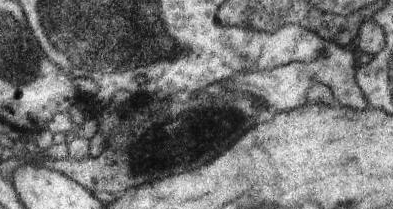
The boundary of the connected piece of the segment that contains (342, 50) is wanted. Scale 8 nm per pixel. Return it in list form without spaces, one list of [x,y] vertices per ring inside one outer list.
[[[355,38],[349,45],[341,47],[333,42],[326,43],[326,49],[319,57],[307,63],[293,62],[285,66],[274,67],[263,71],[245,72],[234,75],[233,78],[226,80],[225,84],[228,91],[248,92],[255,95],[265,103],[266,106],[275,107],[277,112],[289,111],[307,103],[307,95],[315,82],[330,87],[336,101],[341,106],[351,109],[362,110],[368,106],[361,89],[355,79],[355,68],[357,59],[355,53],[358,51],[359,38]]]

